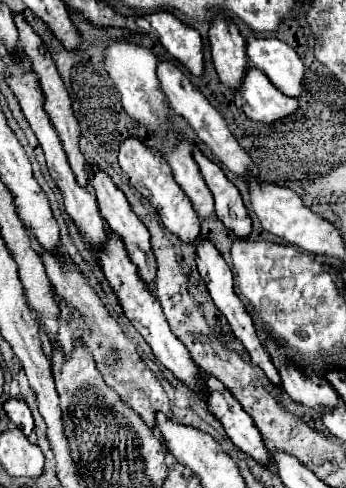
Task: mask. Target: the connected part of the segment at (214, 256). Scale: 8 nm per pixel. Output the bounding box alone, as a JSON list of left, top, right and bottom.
[196,239,280,385]

